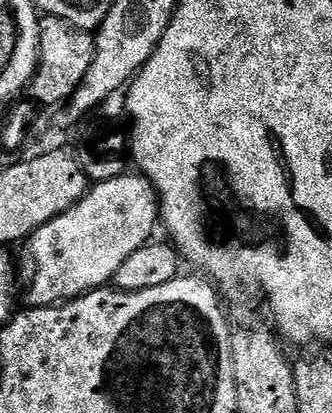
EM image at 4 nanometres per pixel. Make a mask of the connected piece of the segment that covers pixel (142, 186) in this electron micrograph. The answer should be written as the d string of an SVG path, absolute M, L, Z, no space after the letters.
M125 175L122 177L105 176L97 180L84 194L84 198L74 207L58 214L50 223L38 227L23 242L24 249L18 253L18 285L24 288L25 306L33 309L45 309L47 305L58 305L66 301L73 301L84 293L93 293L95 289L105 288L108 281L140 248L147 246L153 240L152 232L158 229L160 206L156 190L152 182L143 175Z

